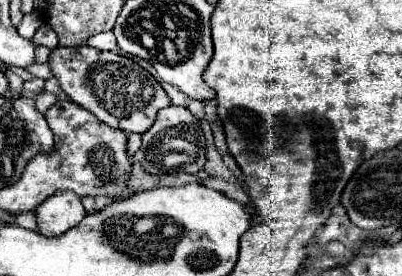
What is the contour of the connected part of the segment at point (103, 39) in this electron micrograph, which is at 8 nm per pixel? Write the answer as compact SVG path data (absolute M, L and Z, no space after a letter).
M103 32L103 34L97 34L93 38L89 38L89 42L85 42L93 48L99 48L99 50L117 50L117 42L115 42L115 34L113 32Z

